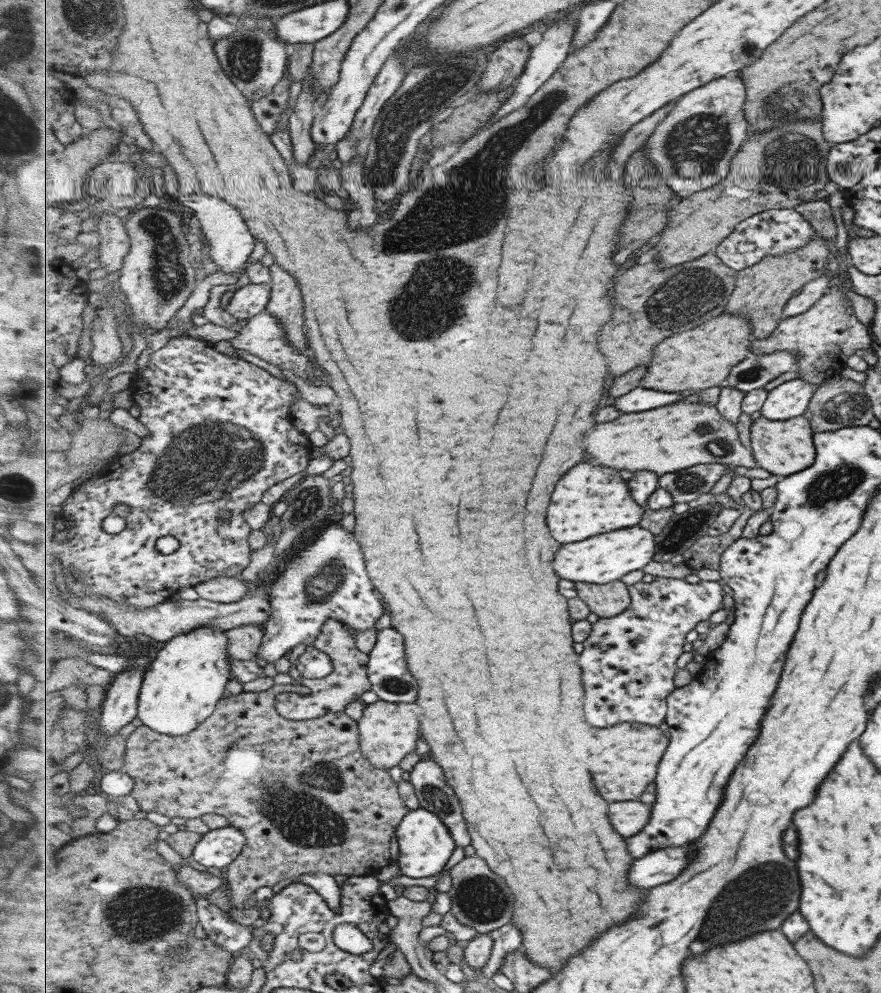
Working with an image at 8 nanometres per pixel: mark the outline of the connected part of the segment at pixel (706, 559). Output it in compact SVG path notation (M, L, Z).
M745 508L729 532L716 537L707 534L694 540L694 544L684 551L683 562L694 570L719 570L724 552L743 536L748 519L755 512L757 511Z

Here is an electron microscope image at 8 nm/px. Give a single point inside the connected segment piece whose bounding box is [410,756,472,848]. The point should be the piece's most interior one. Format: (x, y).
(434, 793)

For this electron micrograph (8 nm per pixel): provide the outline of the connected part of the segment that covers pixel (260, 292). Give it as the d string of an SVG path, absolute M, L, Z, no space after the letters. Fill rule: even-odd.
M251 284L239 288L229 301L226 312L237 320L249 321L264 312L271 301L271 284Z

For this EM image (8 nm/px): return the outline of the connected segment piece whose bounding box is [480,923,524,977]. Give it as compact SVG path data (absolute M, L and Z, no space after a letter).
M509 923L490 933L494 939L494 946L488 964L480 970L487 977L493 976L495 972L501 972L505 965L507 953L513 953L521 948L524 942L523 932L515 924Z

